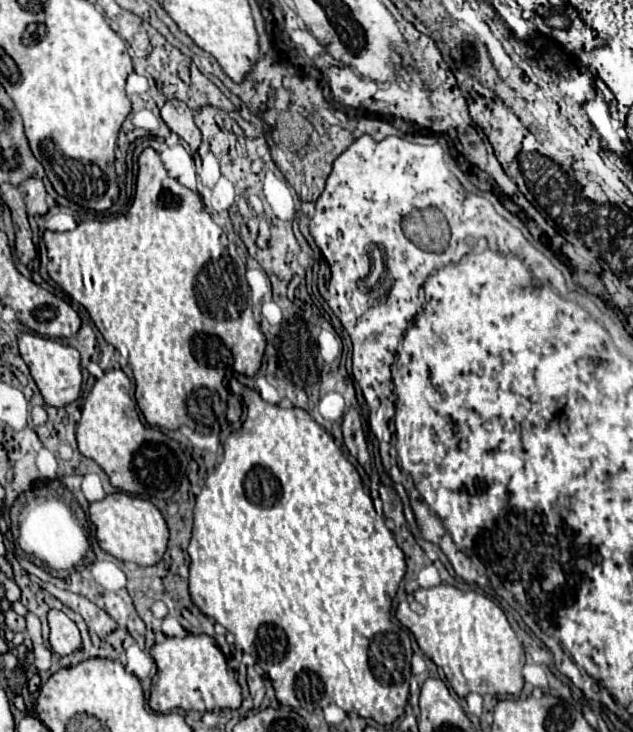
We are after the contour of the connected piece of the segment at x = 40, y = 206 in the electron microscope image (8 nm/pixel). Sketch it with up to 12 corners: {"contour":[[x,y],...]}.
{"contour":[[26,179],[22,193],[28,215],[46,215],[46,189],[40,179]]}

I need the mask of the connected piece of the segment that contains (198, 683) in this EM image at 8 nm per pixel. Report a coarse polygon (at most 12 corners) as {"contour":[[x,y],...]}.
{"contour":[[208,635],[150,655],[152,711],[240,709],[242,689]]}

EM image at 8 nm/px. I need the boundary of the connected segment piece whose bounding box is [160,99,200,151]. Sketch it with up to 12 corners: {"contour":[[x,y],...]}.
{"contour":[[172,99],[162,119],[192,151],[200,147],[200,129],[186,103]]}

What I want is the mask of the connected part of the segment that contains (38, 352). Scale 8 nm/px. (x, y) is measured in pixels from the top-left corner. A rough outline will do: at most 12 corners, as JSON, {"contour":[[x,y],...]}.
{"contour":[[32,333],[18,339],[46,405],[82,387],[80,353]]}

